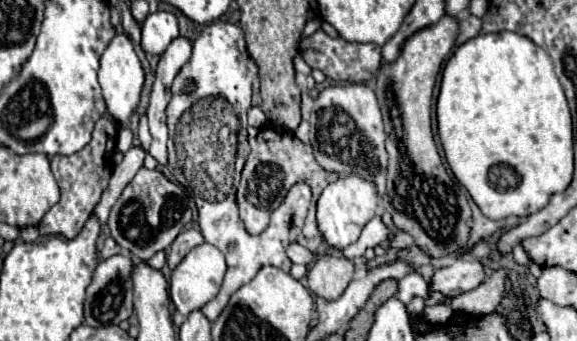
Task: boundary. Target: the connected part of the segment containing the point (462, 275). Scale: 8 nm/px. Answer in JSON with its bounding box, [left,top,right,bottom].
[429,259,485,299]

